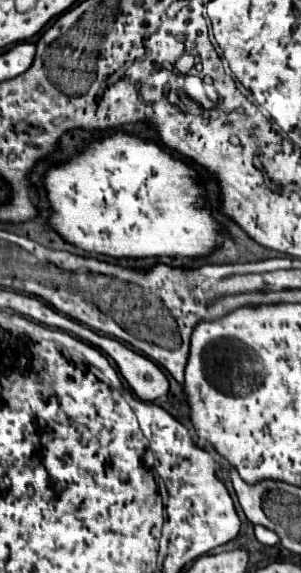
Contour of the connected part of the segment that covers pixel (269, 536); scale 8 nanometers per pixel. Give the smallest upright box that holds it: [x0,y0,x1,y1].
[256,526,279,546]

